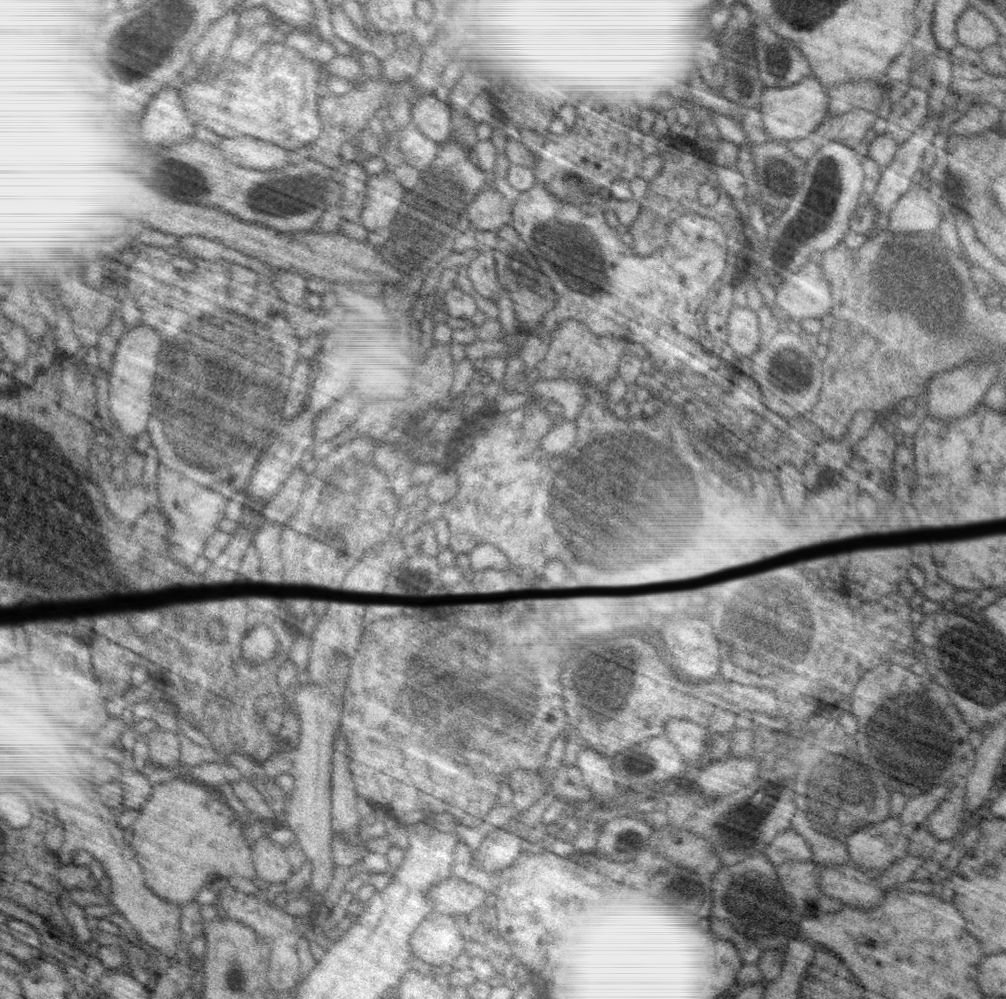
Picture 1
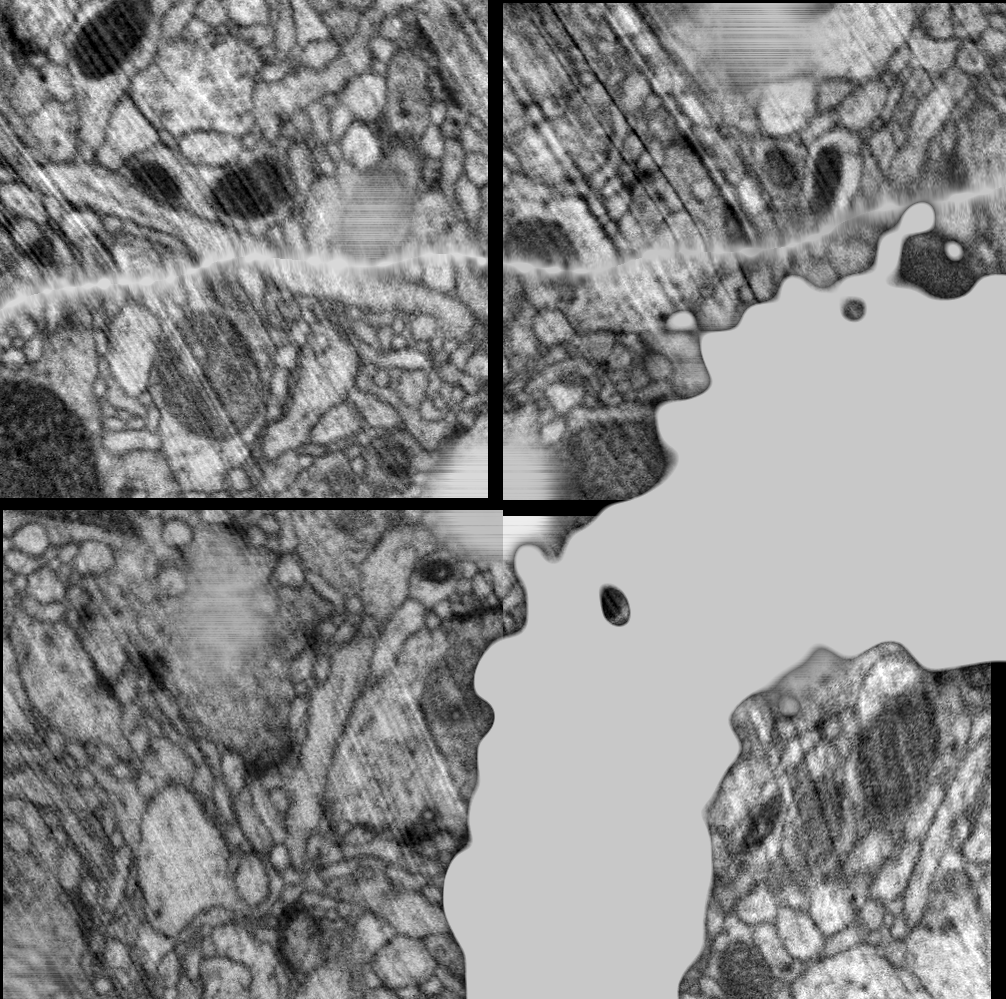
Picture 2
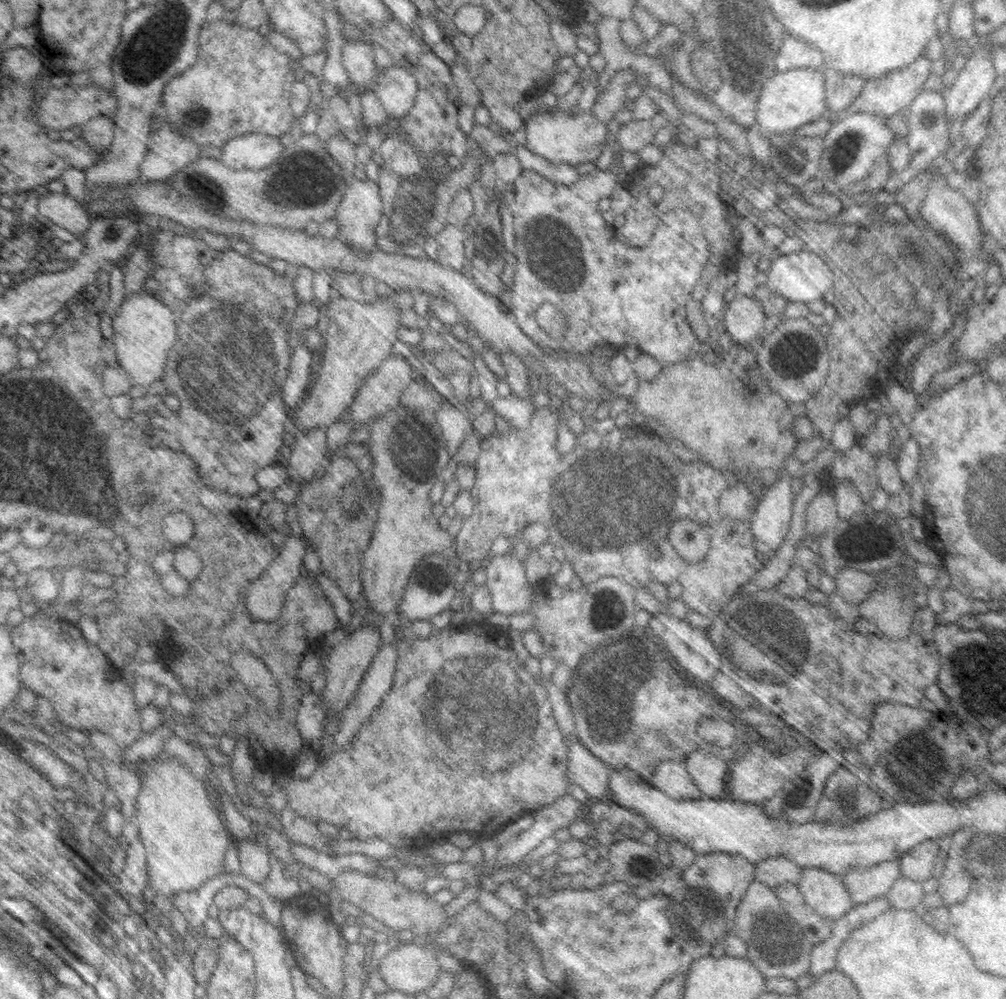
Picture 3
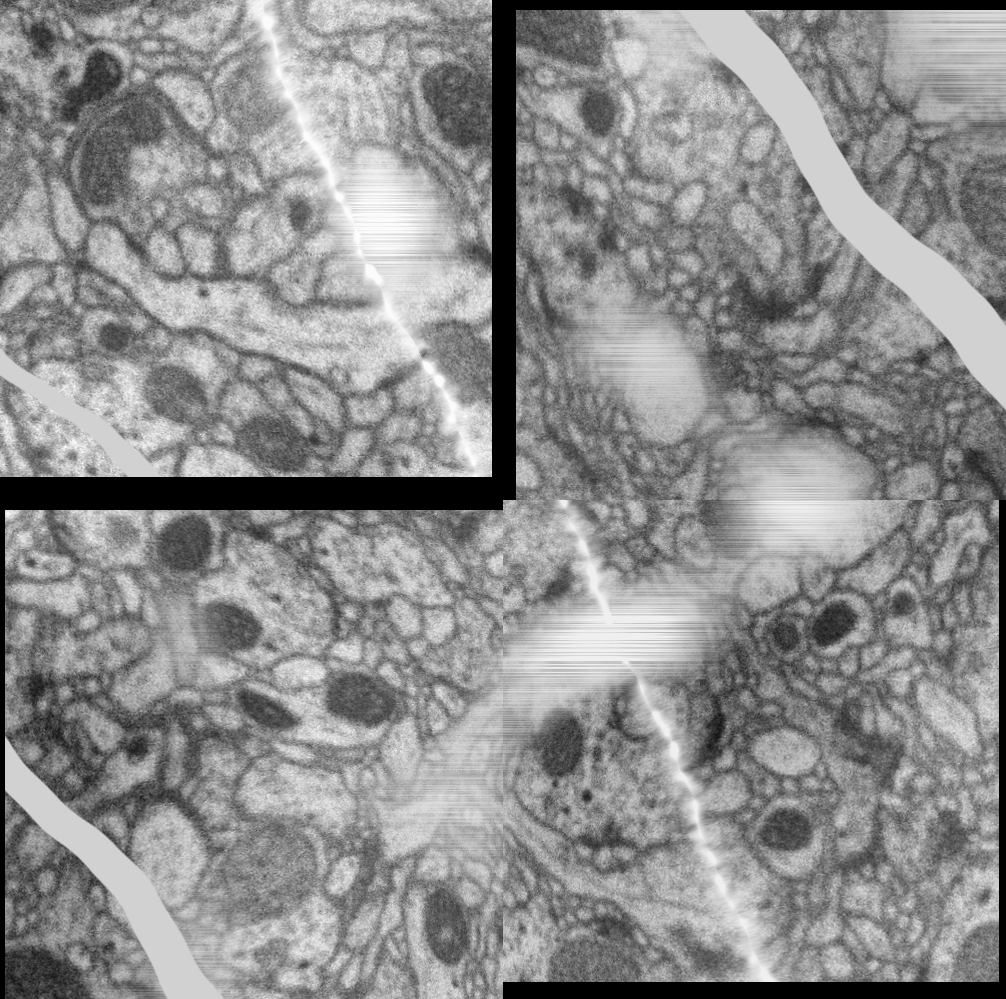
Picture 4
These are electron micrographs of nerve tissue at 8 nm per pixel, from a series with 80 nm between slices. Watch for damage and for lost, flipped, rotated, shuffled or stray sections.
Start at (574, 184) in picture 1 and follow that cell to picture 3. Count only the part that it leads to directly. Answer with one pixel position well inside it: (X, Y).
(557, 137)

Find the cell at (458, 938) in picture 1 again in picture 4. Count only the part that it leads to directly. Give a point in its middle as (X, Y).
(917, 483)

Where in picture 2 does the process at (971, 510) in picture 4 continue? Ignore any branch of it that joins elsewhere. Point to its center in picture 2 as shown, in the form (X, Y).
(932, 115)

